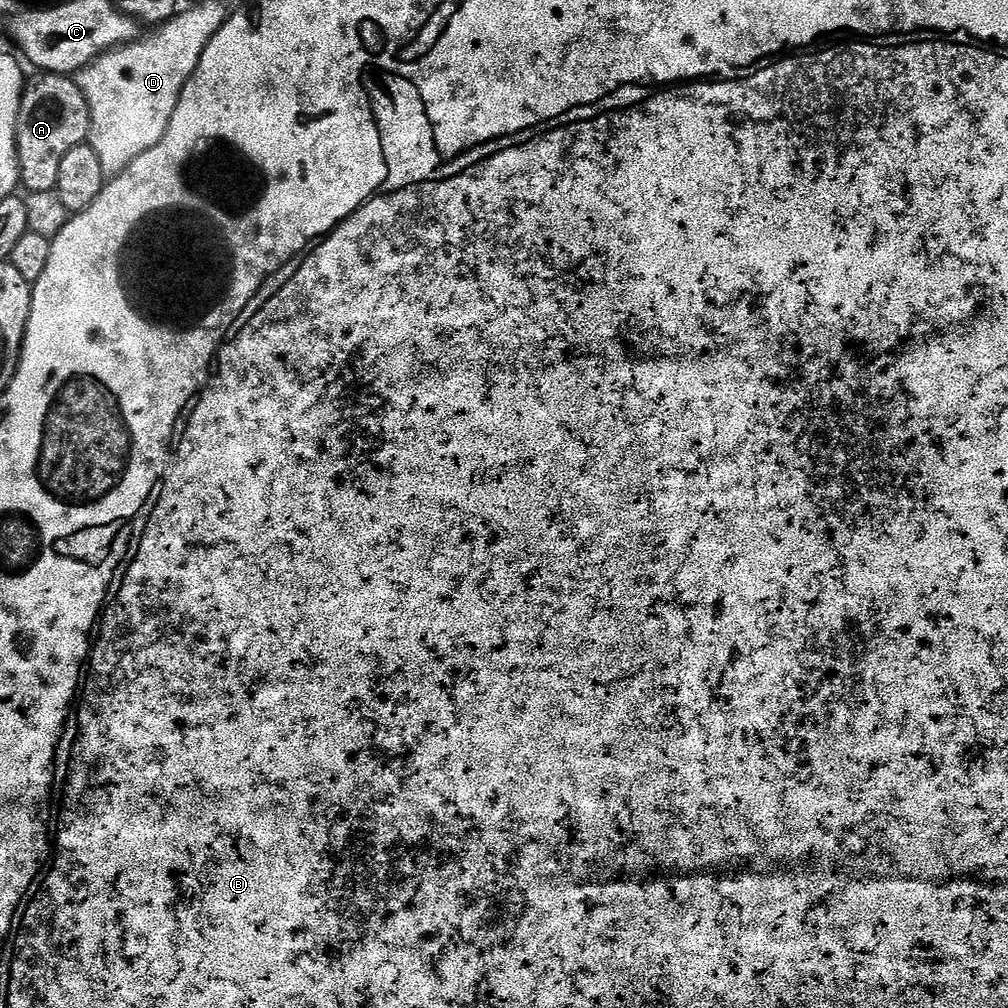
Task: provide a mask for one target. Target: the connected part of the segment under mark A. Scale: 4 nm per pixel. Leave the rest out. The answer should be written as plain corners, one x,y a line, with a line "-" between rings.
40,74
37,77
37,80
27,81
18,110
18,126
16,127
20,184
25,193
53,191
58,182
58,170
62,167
62,158
66,158
66,153
74,150
74,146
85,143
90,130
88,103
75,79
64,74

